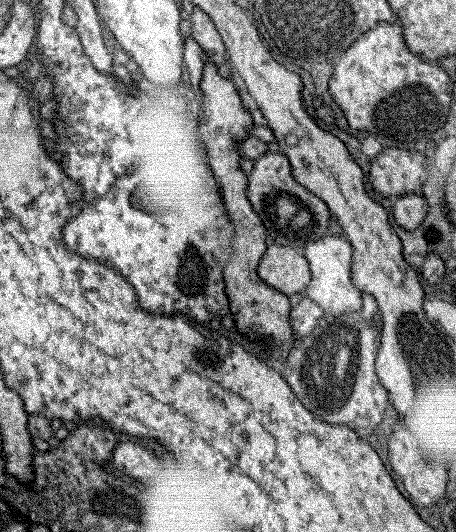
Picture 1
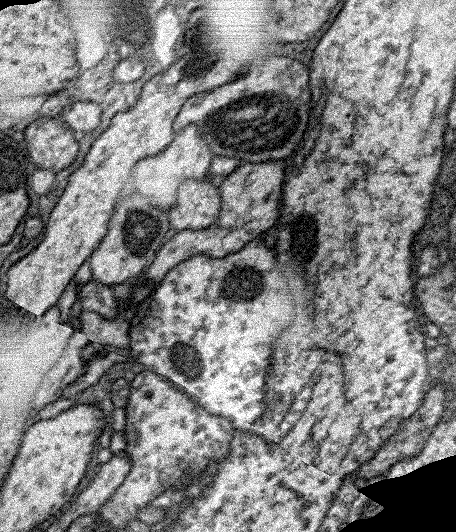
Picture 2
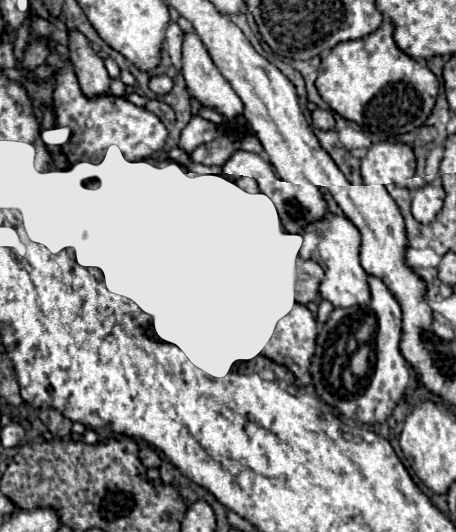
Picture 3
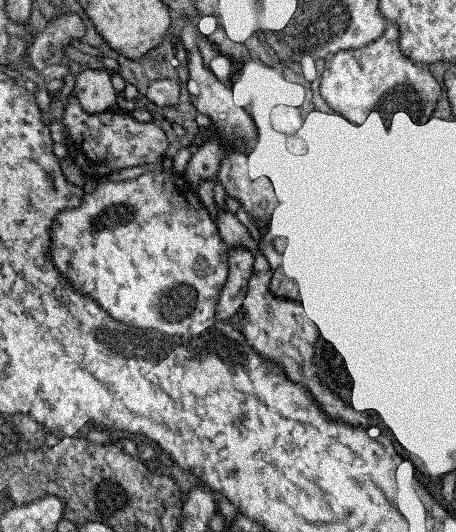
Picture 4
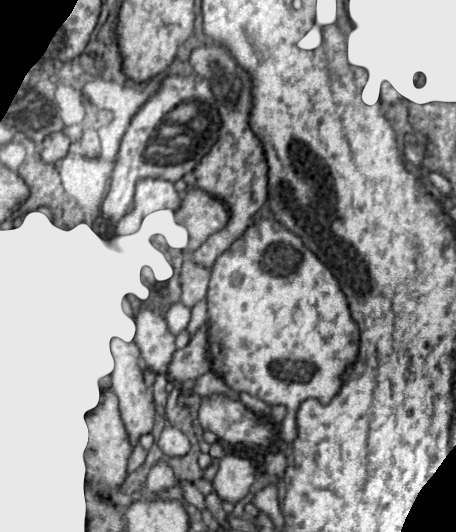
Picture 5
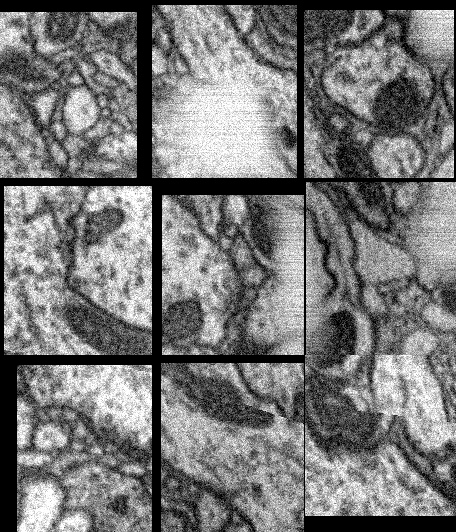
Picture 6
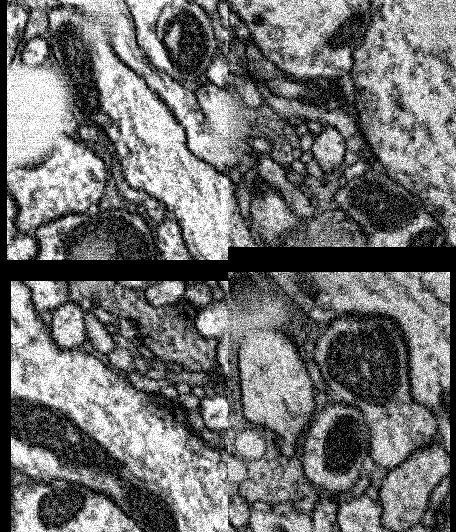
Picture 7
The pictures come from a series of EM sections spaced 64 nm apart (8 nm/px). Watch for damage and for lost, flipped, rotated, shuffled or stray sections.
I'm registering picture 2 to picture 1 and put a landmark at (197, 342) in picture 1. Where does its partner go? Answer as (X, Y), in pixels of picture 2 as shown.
(294, 254)

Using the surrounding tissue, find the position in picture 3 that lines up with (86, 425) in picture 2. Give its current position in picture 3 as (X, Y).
(143, 61)

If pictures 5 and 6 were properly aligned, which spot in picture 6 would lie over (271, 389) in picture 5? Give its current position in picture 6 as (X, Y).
(115, 192)

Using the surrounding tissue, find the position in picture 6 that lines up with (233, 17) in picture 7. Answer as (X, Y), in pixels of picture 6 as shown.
(215, 245)

